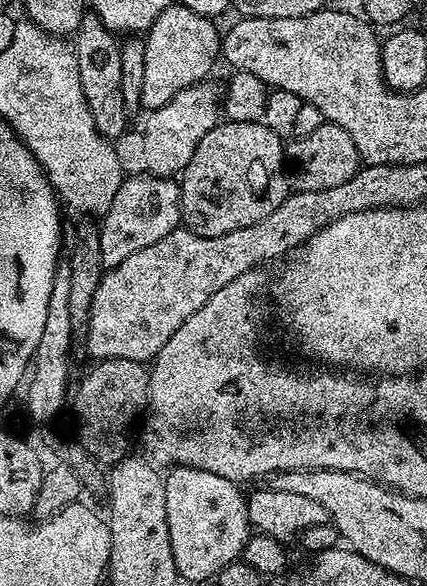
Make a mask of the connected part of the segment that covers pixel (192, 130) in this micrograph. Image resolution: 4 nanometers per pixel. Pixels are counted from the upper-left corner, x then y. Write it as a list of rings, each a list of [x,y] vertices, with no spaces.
[[[207,83],[191,85],[178,92],[165,105],[152,110],[143,129],[141,155],[147,167],[146,172],[152,176],[173,177],[180,174],[192,159],[197,144],[219,123],[221,101],[218,92]]]

